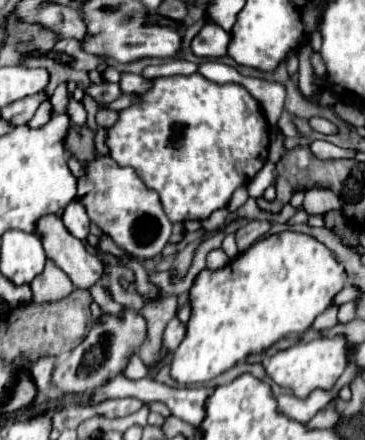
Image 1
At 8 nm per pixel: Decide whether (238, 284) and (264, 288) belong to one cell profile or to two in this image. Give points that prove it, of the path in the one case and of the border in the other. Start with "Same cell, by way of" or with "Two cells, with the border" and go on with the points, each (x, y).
Same cell, by way of (250, 286)

